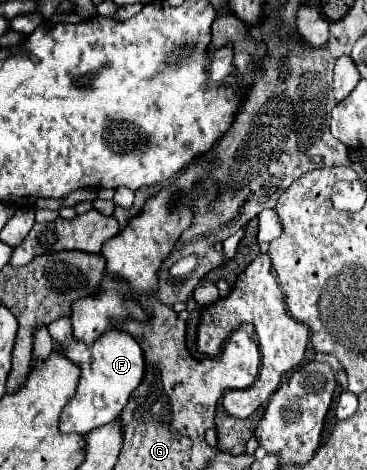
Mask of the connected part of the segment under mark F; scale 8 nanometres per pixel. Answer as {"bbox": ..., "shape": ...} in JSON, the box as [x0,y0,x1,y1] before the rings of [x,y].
{"bbox":[48,317,146,433],"shape":[[[68,317],[50,323],[48,331],[52,339],[58,341],[58,349],[62,349],[66,357],[82,367],[76,395],[62,411],[60,429],[64,433],[90,433],[92,429],[114,421],[128,403],[134,389],[142,383],[146,361],[142,361],[142,347],[138,341],[134,341],[134,337],[124,331],[108,331],[92,347],[86,347],[84,343],[74,341]]]}

